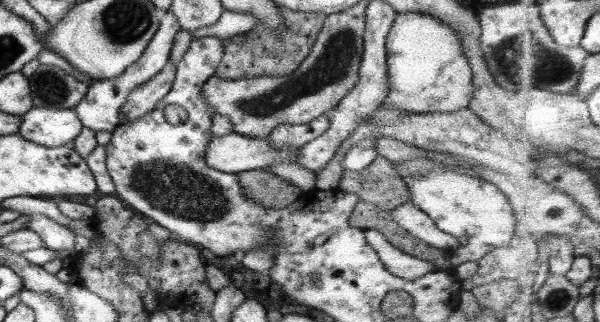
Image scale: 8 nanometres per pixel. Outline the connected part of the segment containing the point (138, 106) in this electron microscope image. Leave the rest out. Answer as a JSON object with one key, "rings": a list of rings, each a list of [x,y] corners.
{"rings":[[[169,62],[147,82],[132,91],[119,110],[121,124],[133,122],[145,113],[151,112],[157,102],[165,97],[173,86],[176,77],[176,65]]]}

